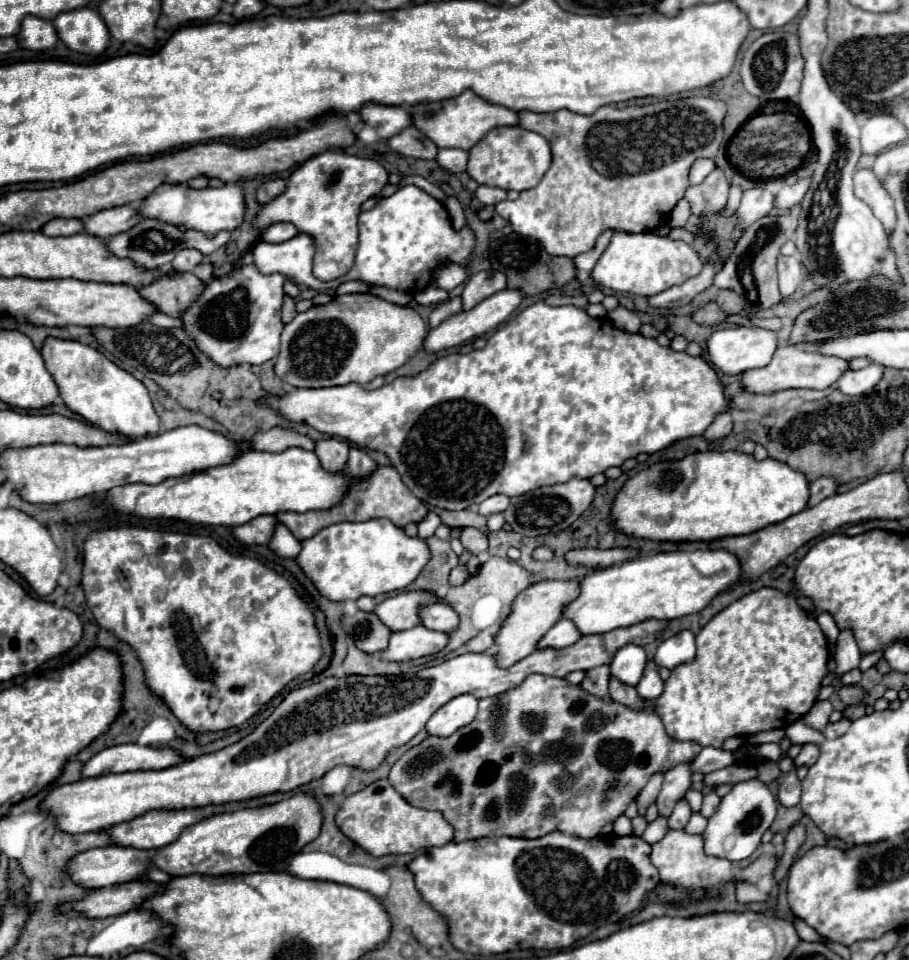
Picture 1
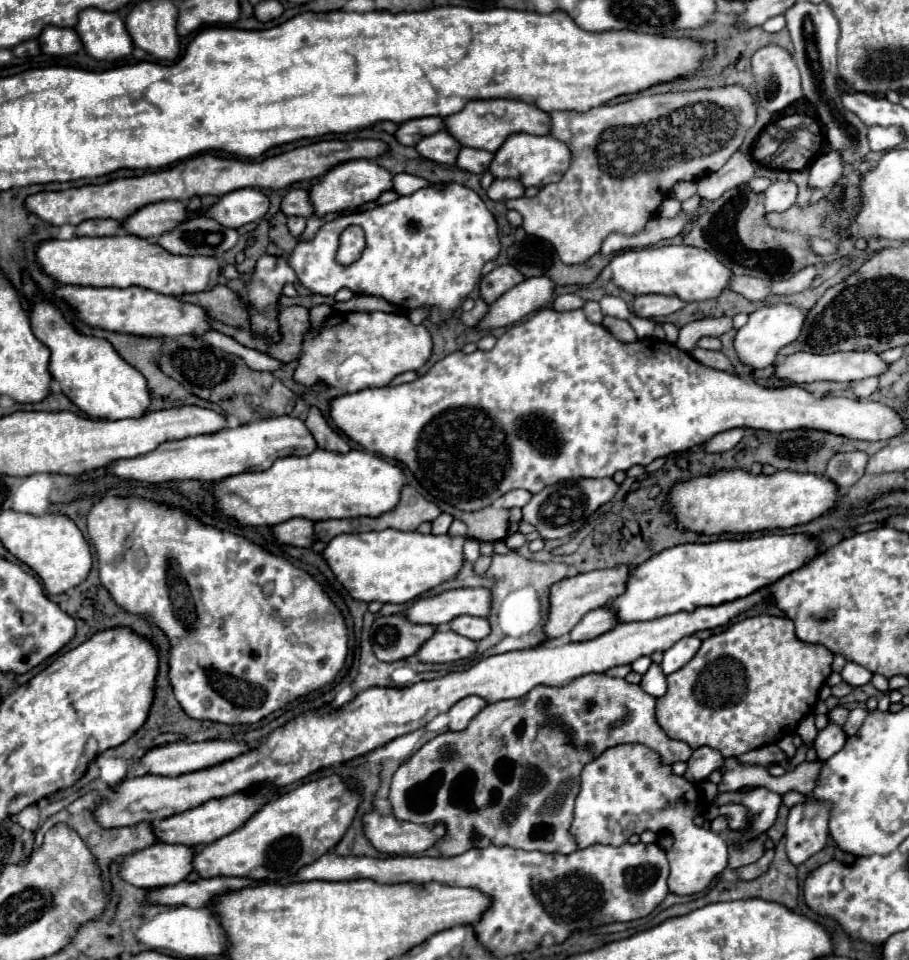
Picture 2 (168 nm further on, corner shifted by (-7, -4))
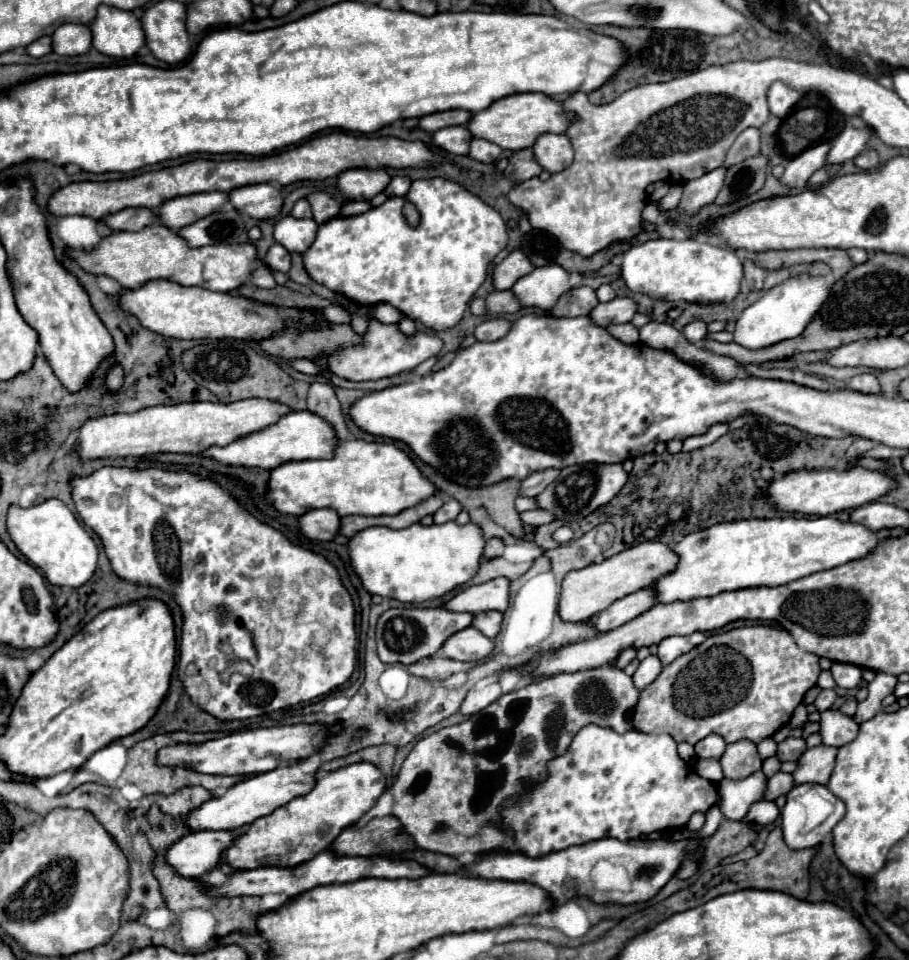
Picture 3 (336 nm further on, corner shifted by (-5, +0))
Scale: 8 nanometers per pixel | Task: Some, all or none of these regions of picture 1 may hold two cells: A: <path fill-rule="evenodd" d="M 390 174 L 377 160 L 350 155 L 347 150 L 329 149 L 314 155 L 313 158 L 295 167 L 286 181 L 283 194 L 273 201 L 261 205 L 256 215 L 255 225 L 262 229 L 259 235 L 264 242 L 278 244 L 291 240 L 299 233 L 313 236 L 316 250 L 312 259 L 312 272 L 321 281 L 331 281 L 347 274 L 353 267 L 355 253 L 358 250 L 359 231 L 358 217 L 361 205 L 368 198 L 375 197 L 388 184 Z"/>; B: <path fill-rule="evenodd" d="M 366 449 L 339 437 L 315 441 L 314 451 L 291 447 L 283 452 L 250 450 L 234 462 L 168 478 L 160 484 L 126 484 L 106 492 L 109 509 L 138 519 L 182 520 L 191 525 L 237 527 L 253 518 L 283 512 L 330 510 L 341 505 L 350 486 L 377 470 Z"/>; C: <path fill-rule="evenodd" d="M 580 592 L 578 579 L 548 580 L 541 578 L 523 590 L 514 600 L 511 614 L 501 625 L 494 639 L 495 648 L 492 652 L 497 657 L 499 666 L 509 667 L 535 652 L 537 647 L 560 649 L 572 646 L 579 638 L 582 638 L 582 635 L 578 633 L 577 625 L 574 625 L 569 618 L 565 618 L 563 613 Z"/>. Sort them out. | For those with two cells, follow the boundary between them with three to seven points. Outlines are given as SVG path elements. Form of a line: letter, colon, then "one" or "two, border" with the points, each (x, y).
A: two, border (263, 230), (275, 221), (290, 221), (299, 232)
B: two, border (350, 445), (347, 459), (339, 472), (331, 472), (324, 469), (314, 451)
C: two, border (563, 617), (540, 638), (537, 643), (538, 646)

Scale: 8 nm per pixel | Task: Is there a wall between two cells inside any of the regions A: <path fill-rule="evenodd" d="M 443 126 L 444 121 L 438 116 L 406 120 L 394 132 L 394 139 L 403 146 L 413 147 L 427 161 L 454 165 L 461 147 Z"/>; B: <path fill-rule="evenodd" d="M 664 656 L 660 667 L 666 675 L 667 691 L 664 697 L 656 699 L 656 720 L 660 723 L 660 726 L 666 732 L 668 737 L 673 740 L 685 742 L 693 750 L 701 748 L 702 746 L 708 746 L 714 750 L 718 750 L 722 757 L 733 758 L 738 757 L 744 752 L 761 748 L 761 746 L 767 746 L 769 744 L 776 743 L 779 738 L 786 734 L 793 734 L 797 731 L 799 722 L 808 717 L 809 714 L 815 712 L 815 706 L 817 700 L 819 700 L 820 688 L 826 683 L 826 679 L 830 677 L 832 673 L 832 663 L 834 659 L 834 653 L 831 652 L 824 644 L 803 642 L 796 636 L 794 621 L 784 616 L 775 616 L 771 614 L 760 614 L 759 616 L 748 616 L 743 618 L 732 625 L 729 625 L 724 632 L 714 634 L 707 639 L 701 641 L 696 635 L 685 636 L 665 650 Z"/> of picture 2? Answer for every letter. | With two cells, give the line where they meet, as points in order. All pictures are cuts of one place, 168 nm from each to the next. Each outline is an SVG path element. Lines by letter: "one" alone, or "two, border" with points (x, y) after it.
A: two, border (442, 130), (440, 129), (422, 137), (412, 146)
B: two, border (702, 641), (694, 656), (686, 664), (666, 675)

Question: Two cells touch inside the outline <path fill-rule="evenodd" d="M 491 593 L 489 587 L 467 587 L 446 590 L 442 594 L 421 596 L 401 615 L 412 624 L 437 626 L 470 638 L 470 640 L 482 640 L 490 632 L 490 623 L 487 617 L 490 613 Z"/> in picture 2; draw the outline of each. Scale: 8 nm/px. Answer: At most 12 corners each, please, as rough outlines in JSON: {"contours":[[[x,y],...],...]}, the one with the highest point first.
{"contours":[[[489,587],[421,596],[401,615],[444,628],[457,616],[487,618]],[[457,616],[445,627],[475,641],[490,632],[487,618]]]}

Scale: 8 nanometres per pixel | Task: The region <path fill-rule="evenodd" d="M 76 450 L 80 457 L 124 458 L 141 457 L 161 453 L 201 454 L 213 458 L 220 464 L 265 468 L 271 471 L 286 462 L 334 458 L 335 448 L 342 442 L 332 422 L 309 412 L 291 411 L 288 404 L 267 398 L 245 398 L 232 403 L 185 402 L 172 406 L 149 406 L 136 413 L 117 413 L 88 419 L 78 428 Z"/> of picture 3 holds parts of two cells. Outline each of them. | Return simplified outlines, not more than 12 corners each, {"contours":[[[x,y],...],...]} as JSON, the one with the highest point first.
{"contours":[[[267,398],[88,419],[80,457],[201,454],[291,412]],[[291,411],[201,455],[265,468],[334,458],[332,422]]]}

